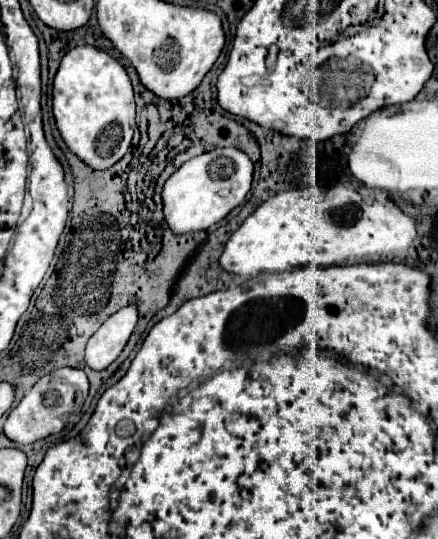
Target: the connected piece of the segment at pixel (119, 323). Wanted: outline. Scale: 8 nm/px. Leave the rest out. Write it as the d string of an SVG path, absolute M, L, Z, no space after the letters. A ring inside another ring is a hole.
M127 305L113 317L109 317L99 327L99 331L89 339L85 349L85 363L95 371L107 369L125 349L135 325L137 325L135 305Z

